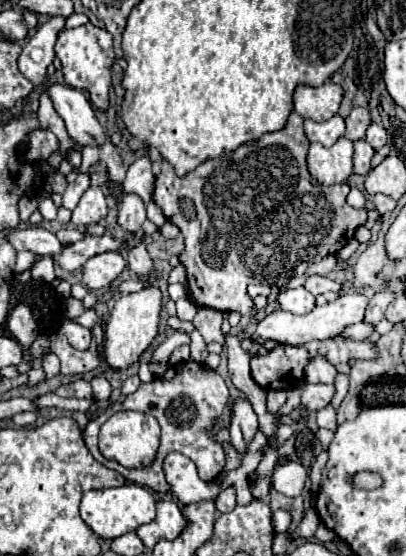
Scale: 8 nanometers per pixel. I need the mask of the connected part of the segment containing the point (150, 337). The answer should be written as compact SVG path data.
M156 287L120 295L120 299L116 301L110 313L110 321L106 323L106 329L104 329L102 357L110 369L128 371L134 363L138 363L140 355L152 345L158 333L158 323L160 323L160 309L162 309L160 303L162 303L162 293Z

